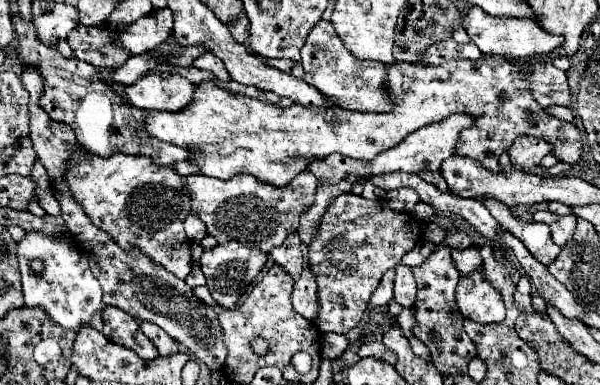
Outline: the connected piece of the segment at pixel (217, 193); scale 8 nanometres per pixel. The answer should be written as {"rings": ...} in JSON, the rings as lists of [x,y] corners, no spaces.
{"rings":[[[300,172],[286,186],[266,184],[250,174],[238,174],[230,180],[218,180],[208,176],[188,176],[188,192],[192,196],[192,214],[198,216],[220,244],[236,240],[246,246],[270,252],[280,246],[284,238],[298,230],[298,218],[314,204],[318,182],[310,172]]]}

